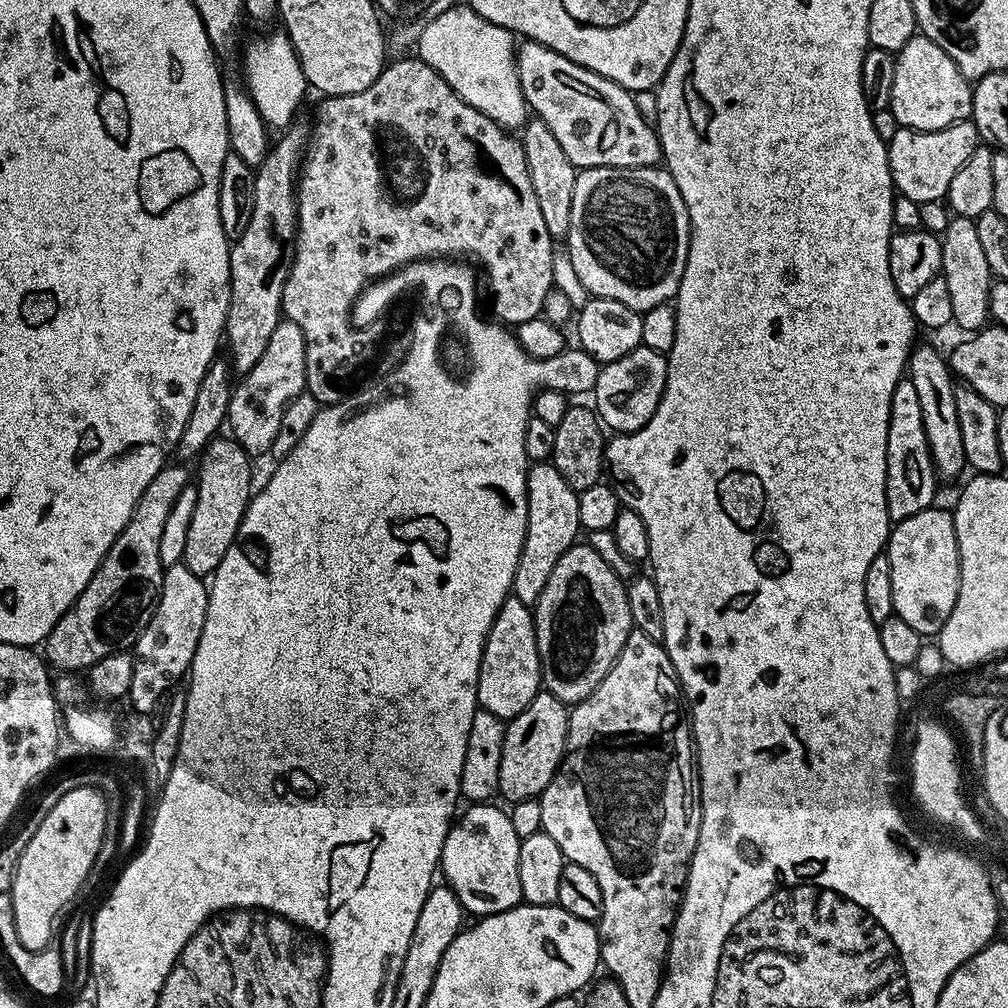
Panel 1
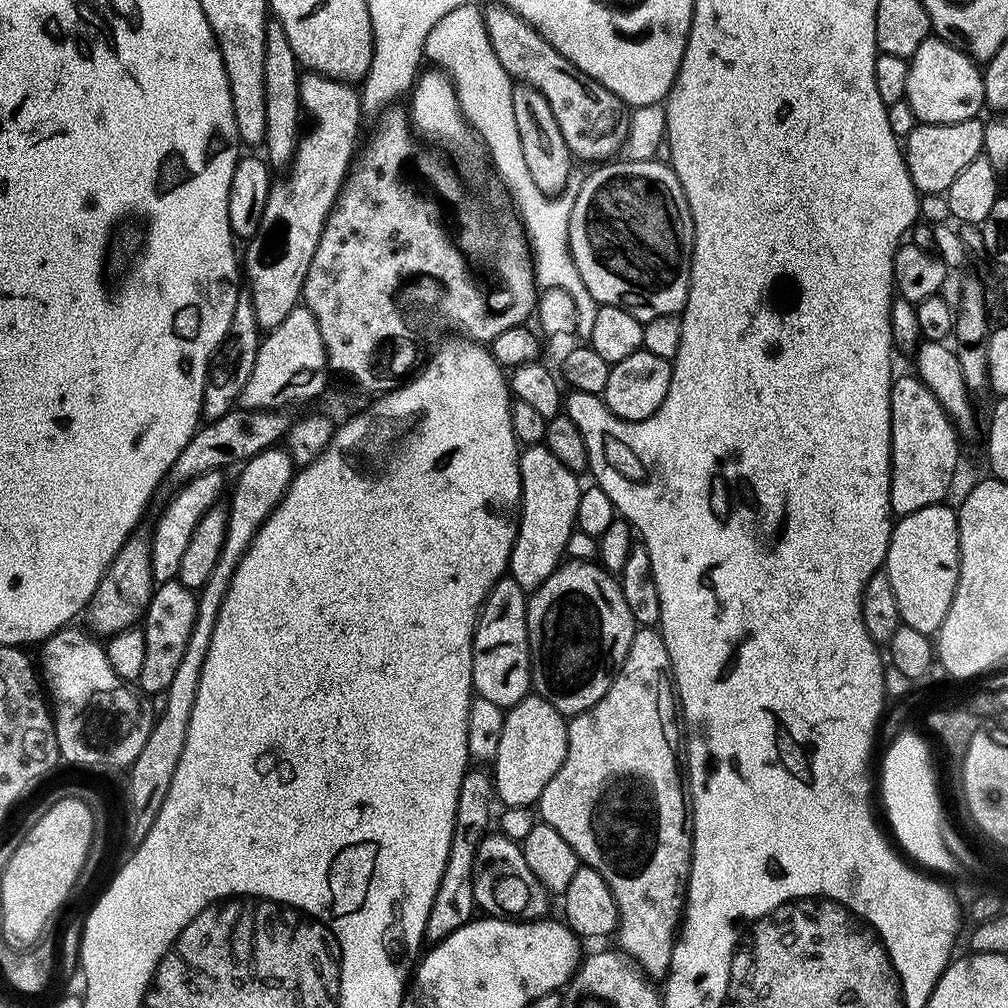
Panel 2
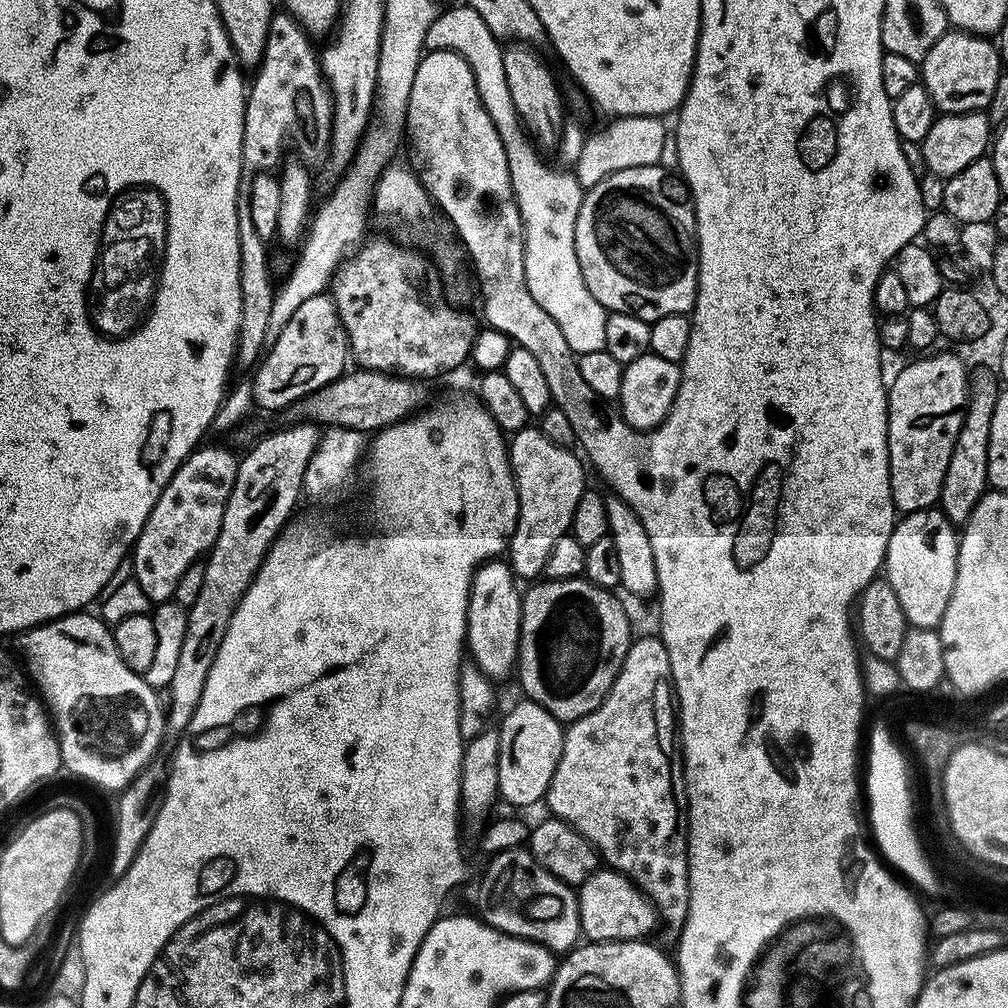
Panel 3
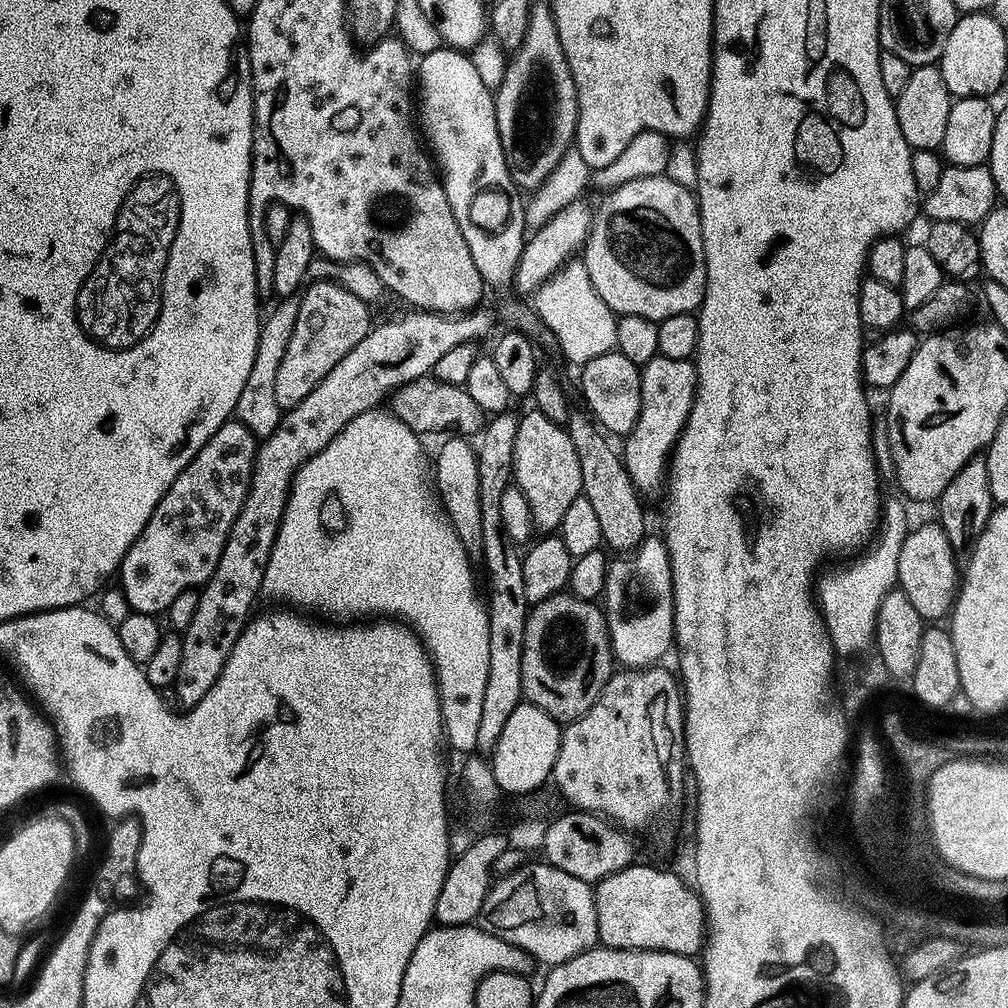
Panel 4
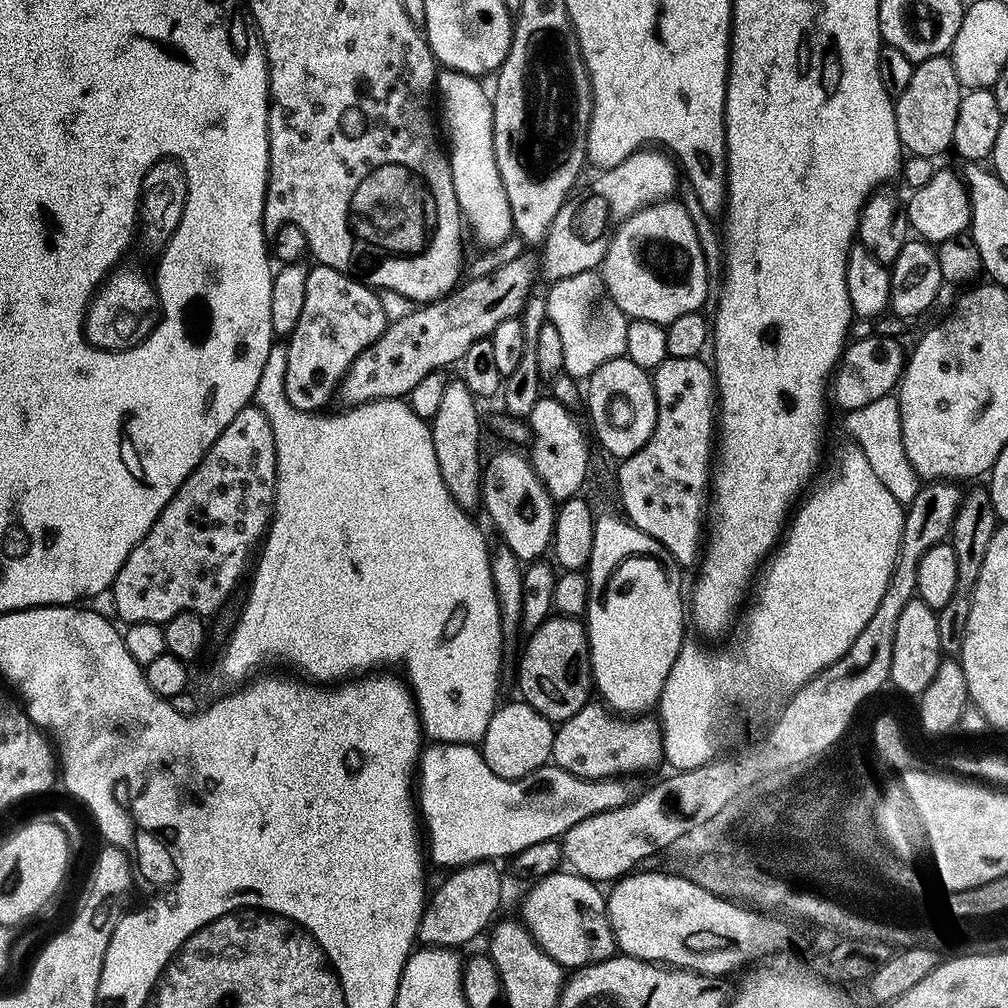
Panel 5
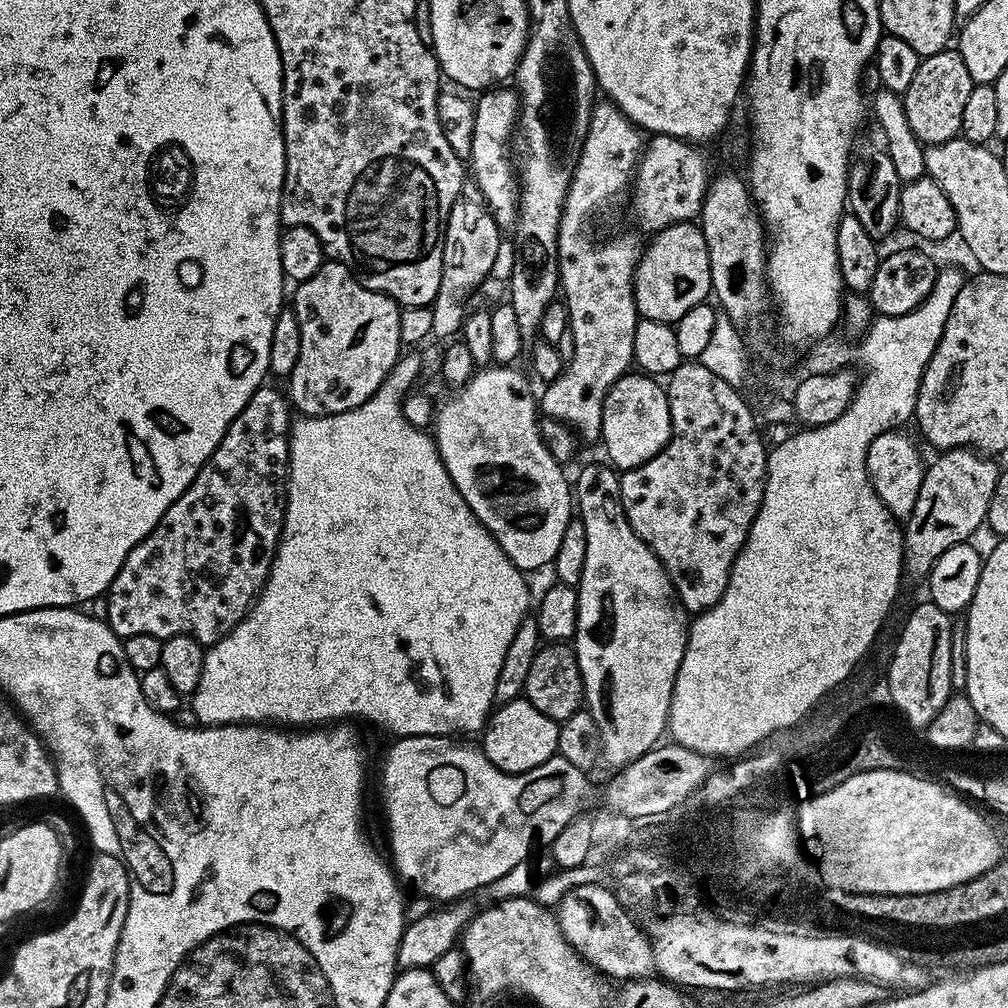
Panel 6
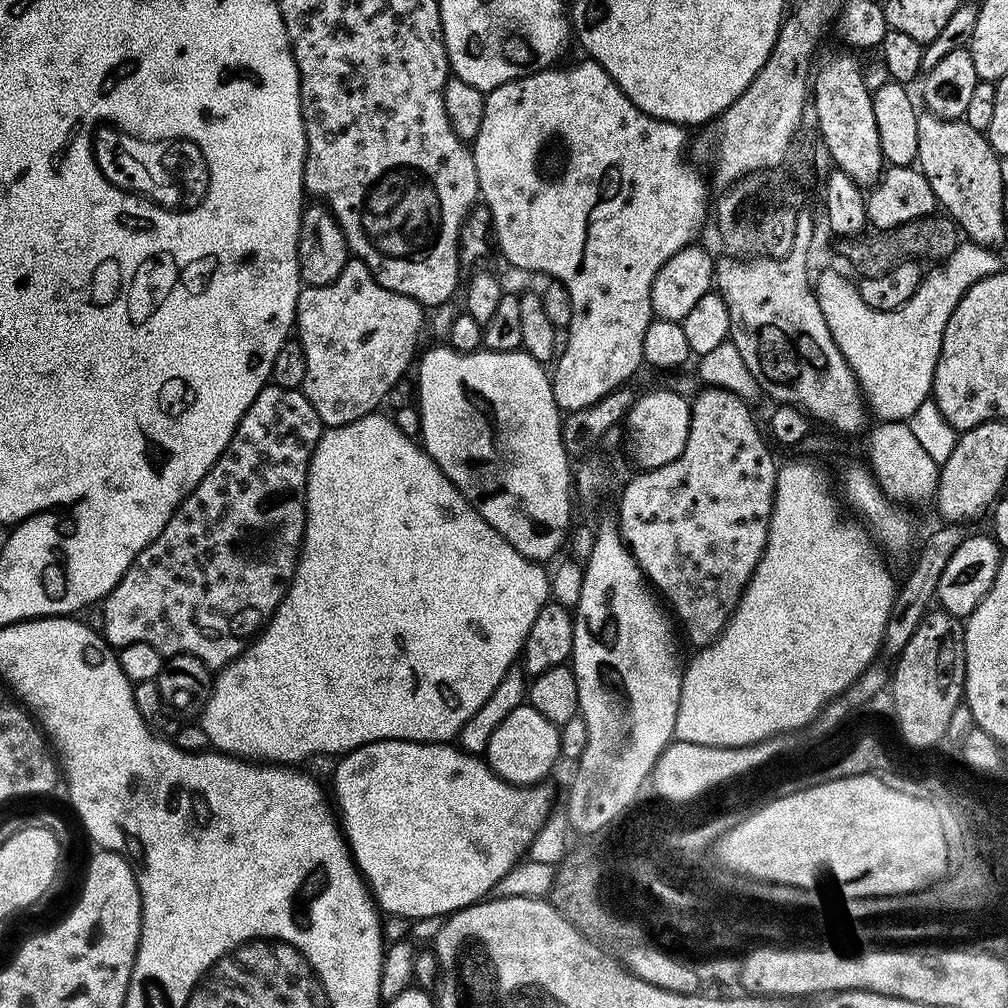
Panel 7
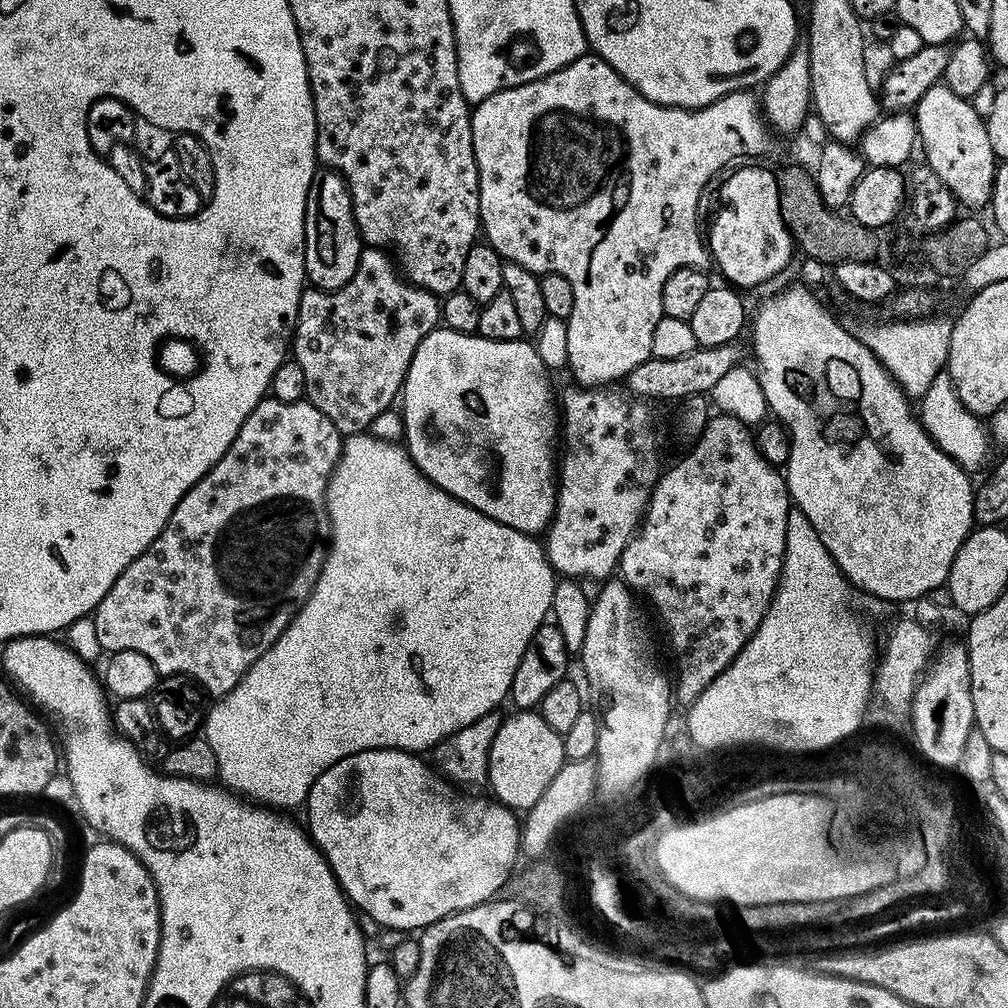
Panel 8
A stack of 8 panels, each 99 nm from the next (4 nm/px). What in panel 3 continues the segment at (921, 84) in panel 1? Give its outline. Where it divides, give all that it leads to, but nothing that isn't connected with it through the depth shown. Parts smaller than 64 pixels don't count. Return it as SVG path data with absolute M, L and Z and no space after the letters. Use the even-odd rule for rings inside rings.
M949 30L945 32L930 54L919 61L919 83L928 92L936 110L950 112L979 112L986 110L994 98L994 86L1002 71L1002 61L997 45L991 39L977 36L971 32Z

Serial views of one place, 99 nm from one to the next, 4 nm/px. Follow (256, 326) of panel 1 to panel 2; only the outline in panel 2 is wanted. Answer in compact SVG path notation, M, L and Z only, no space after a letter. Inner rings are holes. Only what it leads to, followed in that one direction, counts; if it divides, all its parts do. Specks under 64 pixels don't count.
M305 71L299 77L300 107L312 119L312 129L299 137L296 154L291 160L285 180L277 179L266 198L266 210L262 210L262 222L258 230L247 241L242 252L242 276L246 281L246 292L254 306L256 321L261 329L271 330L278 327L282 318L290 314L290 310L298 307L302 300L306 274L310 270L310 262L314 262L314 250L322 238L324 223L336 200L340 197L346 177L349 175L348 163L356 148L356 138L360 134L360 92L351 83L323 76L321 72Z

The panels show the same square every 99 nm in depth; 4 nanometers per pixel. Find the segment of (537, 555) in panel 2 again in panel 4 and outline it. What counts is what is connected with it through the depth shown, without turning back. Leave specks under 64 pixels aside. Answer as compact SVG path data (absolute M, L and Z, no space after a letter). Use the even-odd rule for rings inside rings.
M529 410L519 417L517 437L514 438L512 474L515 487L519 488L532 511L532 522L541 533L548 534L559 529L566 510L570 510L570 502L582 495L582 466L578 466L578 454L574 450L574 442L570 442L567 431L561 425L550 422L546 414Z

